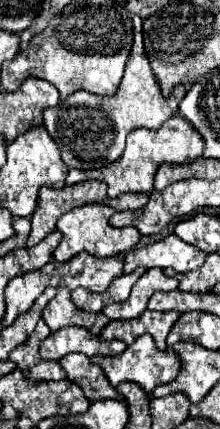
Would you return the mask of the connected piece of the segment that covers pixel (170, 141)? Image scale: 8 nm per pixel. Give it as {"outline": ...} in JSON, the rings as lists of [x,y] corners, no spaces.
{"outline":[[[172,116],[158,130],[136,128],[126,138],[126,150],[122,158],[112,162],[112,166],[104,166],[104,170],[70,170],[66,184],[76,184],[82,180],[102,180],[108,184],[108,196],[116,198],[122,192],[152,192],[154,190],[154,172],[160,164],[186,164],[200,158],[204,152],[204,138],[192,130],[192,124],[180,116]]]}

